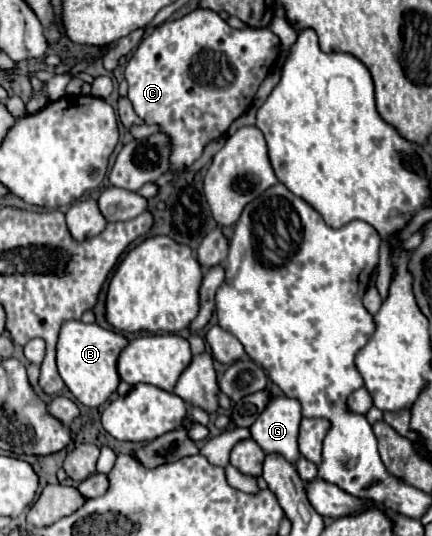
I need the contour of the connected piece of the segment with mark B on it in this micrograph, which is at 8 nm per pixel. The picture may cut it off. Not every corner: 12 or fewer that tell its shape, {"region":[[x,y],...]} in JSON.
{"region":[[62,324],[58,372],[84,406],[98,408],[120,384],[124,334]]}

